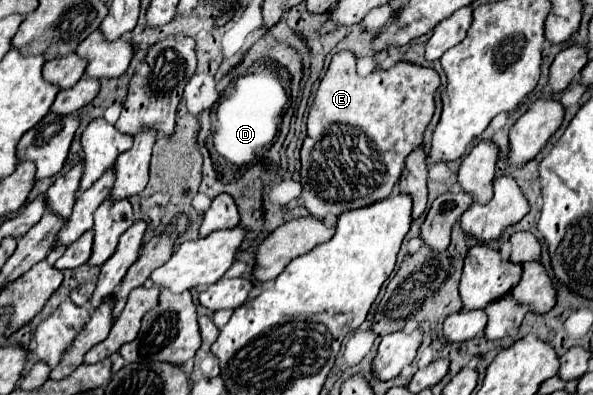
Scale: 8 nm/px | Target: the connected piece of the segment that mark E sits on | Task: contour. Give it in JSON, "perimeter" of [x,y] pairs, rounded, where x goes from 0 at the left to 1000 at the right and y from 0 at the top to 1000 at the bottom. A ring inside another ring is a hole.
{"perimeter":[[[577,127],[560,142],[556,172],[543,197],[533,248],[523,268],[516,309],[519,344],[506,385],[509,405],[506,461],[513,471],[509,511],[530,552],[543,557],[553,542],[570,547],[583,532],[621,522],[627,511],[651,501],[664,481],[664,466],[675,451],[688,390],[712,365],[715,329],[732,294],[735,278],[732,233],[739,228],[739,218],[742,218],[742,192],[735,177],[705,167],[688,152],[675,152],[654,177],[634,172],[621,192],[604,192],[597,132]]]}

